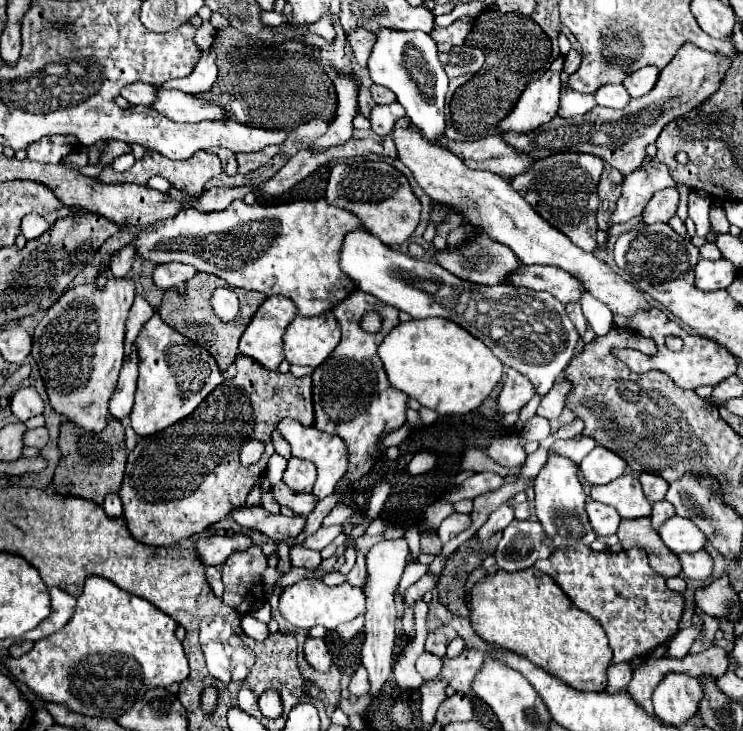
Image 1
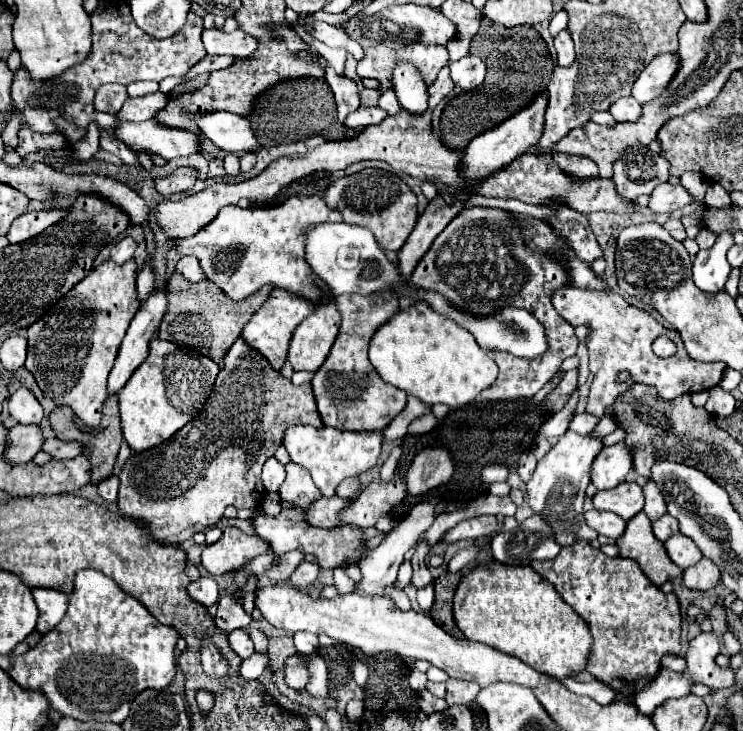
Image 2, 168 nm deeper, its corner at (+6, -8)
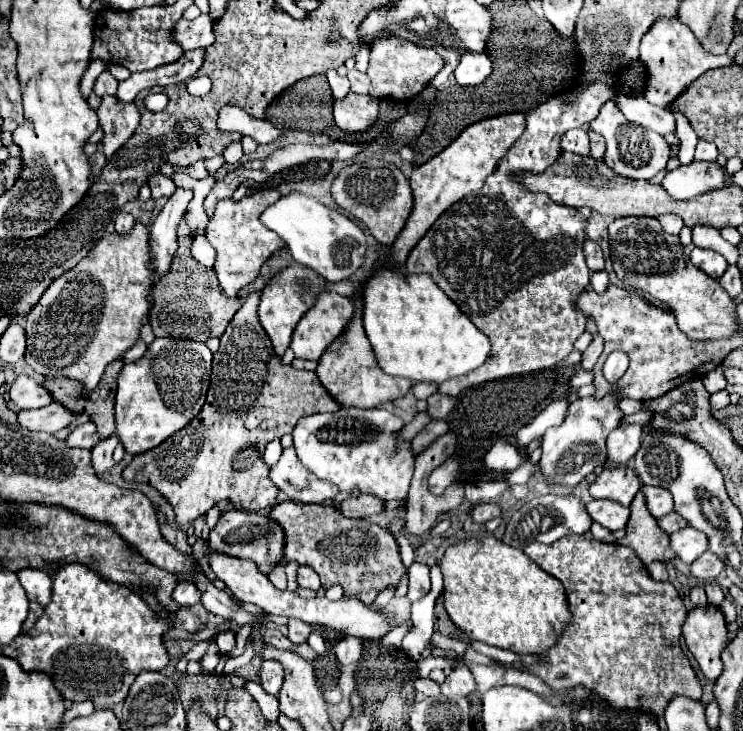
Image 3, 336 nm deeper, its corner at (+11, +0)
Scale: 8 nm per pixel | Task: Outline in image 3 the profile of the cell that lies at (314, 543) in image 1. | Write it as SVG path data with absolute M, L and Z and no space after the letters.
M282 561L280 565L276 565L276 569L272 569L272 573L268 575L268 579L278 587L278 589L286 589L286 573L284 573L284 563L286 561Z

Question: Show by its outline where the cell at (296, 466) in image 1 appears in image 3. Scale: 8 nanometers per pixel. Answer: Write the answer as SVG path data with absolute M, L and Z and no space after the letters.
M294 447L284 449L280 461L270 469L270 479L288 495L288 499L298 503L330 503L338 495L338 489L332 483L322 481L304 469Z

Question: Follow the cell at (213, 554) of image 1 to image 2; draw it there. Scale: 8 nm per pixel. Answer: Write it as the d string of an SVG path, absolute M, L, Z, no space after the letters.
M227 527L217 543L205 545L201 561L211 575L223 575L243 567L247 561L267 551L269 545L261 537L245 535L235 527Z

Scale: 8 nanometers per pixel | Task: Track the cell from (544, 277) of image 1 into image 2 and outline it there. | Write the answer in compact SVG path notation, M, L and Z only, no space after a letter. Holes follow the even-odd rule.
M565 285L551 295L551 303L557 309L557 313L565 317L573 327L579 327L579 325L591 327L591 335L587 337L587 349L589 349L589 369L595 379L589 393L587 413L603 417L607 409L613 405L615 397L621 395L633 383L653 385L657 393L661 395L661 399L671 401L685 393L707 391L719 385L723 377L725 363L701 363L701 361L689 359L677 331L669 331L657 319L653 319L647 311L629 305L619 293L587 291L587 289ZM659 335L667 335L677 345L677 353L673 357L659 359L651 351L651 343ZM621 371L629 371L631 375L629 381L619 381Z

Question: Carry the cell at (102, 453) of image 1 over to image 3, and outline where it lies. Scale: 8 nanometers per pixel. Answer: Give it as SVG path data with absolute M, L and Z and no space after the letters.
M112 361L100 383L92 391L84 391L74 379L44 379L44 387L52 397L68 407L74 413L88 413L98 427L100 437L110 437L114 433L114 395L116 395L116 377L124 361Z

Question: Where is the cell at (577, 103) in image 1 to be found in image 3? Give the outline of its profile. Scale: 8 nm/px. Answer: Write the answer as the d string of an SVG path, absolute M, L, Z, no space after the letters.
M614 101L604 103L598 117L590 123L590 129L600 133L606 139L606 155L604 161L612 167L614 173L630 179L652 179L658 171L662 171L670 159L670 145L666 139L654 131L644 131L644 127L636 127L636 123L628 123L624 113L616 107Z

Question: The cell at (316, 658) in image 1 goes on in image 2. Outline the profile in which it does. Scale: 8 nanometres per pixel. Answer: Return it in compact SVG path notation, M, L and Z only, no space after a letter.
M293 655L287 659L285 663L285 681L289 687L297 689L297 691L305 691L307 683L309 683L309 667L303 655Z

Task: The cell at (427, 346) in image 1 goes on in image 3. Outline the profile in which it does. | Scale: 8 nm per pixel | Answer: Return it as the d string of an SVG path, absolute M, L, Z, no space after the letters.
M378 267L362 285L362 321L366 335L374 347L380 369L394 377L406 377L412 381L444 383L446 379L464 375L480 367L490 355L490 339L470 323L470 319L436 287L434 279L424 273L402 273L392 267Z

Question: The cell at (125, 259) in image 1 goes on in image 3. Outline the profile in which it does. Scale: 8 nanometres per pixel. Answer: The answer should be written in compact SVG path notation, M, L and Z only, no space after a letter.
M118 213L116 217L116 231L118 233L128 233L134 227L134 217L130 213Z

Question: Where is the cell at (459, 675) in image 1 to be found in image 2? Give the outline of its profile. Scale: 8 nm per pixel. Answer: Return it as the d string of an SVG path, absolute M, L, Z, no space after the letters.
M447 679L447 703L449 705L469 705L477 693L479 693L477 683L469 683L463 679Z

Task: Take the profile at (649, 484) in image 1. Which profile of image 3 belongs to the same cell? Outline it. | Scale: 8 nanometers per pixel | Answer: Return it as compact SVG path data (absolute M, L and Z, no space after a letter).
M644 485L644 487L642 487L642 491L644 491L644 495L646 495L648 511L650 511L656 519L660 519L660 517L664 517L664 515L668 515L668 513L672 513L672 511L674 511L672 495L670 495L666 489Z

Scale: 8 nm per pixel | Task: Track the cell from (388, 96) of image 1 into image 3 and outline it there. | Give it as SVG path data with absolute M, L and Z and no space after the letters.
M356 69L348 71L348 79L352 83L352 91L354 93L368 93L368 87L370 87L370 79L366 73L360 73Z

